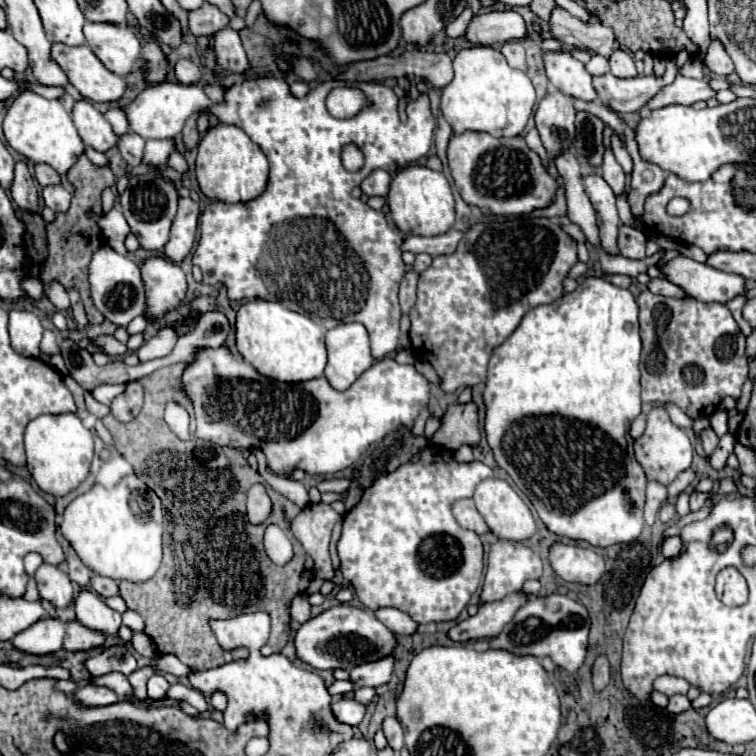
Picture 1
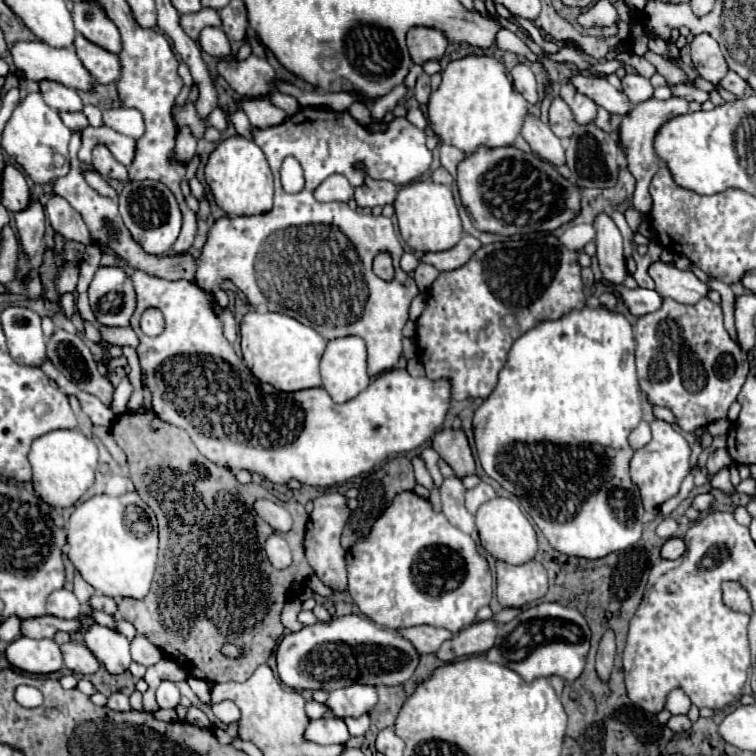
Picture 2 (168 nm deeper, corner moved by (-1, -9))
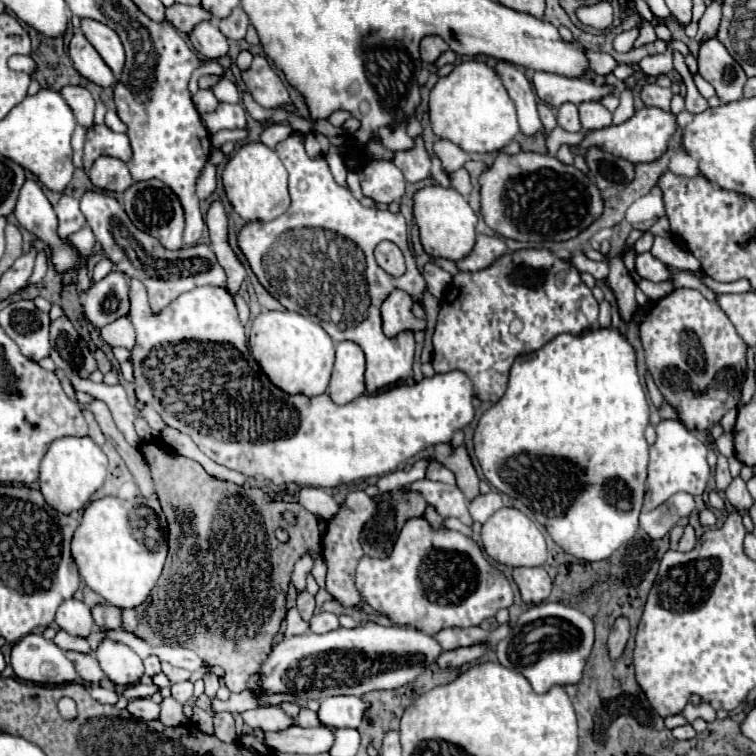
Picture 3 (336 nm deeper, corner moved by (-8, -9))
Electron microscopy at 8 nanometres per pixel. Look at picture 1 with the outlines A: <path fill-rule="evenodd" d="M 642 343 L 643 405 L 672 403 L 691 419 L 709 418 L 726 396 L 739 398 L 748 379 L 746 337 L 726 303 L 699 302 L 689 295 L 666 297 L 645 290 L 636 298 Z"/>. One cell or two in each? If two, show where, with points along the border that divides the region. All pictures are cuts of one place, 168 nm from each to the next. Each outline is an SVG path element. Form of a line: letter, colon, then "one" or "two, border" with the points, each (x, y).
A: one

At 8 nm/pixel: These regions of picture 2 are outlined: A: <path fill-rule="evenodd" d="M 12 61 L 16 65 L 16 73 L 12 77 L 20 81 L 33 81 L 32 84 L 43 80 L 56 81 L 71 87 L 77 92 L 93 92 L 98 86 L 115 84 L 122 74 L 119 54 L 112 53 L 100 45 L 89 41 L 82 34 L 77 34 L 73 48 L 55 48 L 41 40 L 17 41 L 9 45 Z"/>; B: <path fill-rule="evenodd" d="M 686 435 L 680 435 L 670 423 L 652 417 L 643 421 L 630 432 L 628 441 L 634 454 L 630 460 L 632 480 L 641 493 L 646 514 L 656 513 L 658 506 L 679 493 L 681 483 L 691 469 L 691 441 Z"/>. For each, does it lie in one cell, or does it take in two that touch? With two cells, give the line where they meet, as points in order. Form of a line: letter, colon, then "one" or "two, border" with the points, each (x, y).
A: two, border (74, 47), (77, 57), (98, 85)
B: two, border (649, 421), (650, 440), (634, 450)

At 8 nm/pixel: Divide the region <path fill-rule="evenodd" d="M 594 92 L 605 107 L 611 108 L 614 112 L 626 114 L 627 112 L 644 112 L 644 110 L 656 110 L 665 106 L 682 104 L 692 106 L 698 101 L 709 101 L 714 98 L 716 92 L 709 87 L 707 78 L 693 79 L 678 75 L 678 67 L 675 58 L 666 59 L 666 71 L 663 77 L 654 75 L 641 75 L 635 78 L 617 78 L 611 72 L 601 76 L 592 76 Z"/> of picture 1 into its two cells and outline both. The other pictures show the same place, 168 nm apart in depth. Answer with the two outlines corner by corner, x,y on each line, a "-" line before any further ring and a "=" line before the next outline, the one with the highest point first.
670,58
666,59
663,77
645,76
641,73
635,78
622,79
607,72
601,76
592,76
592,83
601,103
620,115
627,112
644,112
647,102
666,84
671,84
677,75
676,59
=
677,75
671,84
666,84
647,102
645,110
656,110
674,104
692,106
698,101
709,101
715,94
716,92
709,87
707,78
693,79

